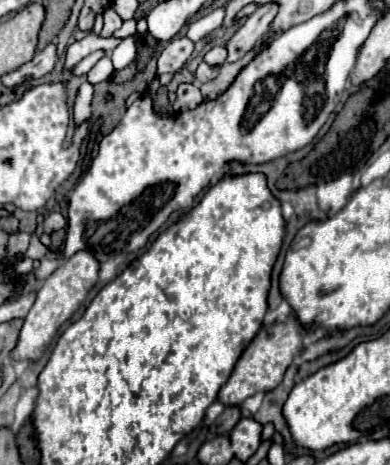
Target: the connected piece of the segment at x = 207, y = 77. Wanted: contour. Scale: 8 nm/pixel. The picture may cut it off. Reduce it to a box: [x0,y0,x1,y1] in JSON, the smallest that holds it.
[196,63,220,83]

